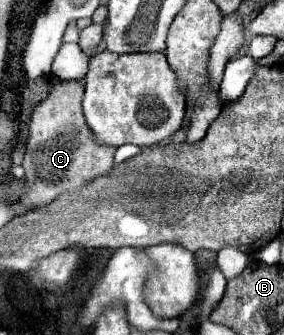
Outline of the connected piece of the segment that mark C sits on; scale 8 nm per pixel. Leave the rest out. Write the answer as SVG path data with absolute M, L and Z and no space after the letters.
M61 81L53 85L47 99L43 99L33 109L29 139L23 157L27 181L27 193L21 197L23 211L47 205L57 195L79 189L97 175L111 171L115 147L97 143L97 139L93 139L93 131L89 131L89 125L85 123L81 97L83 97L81 81Z

